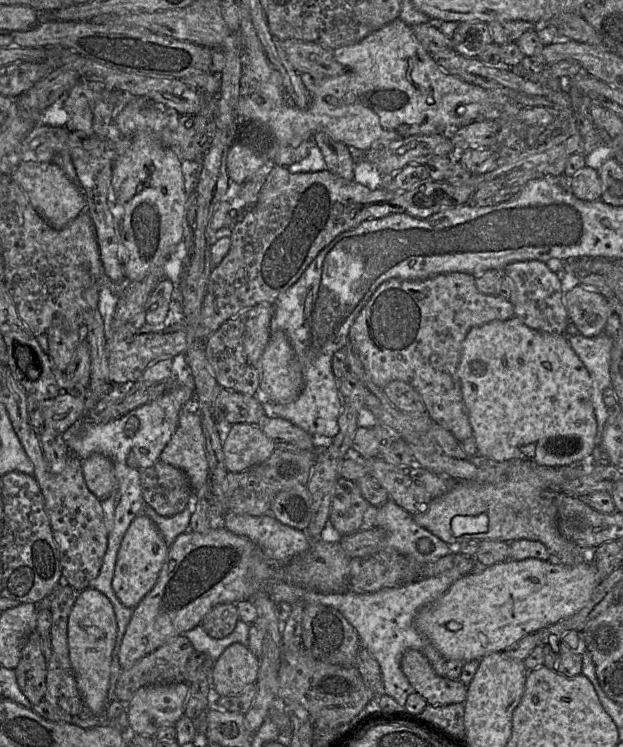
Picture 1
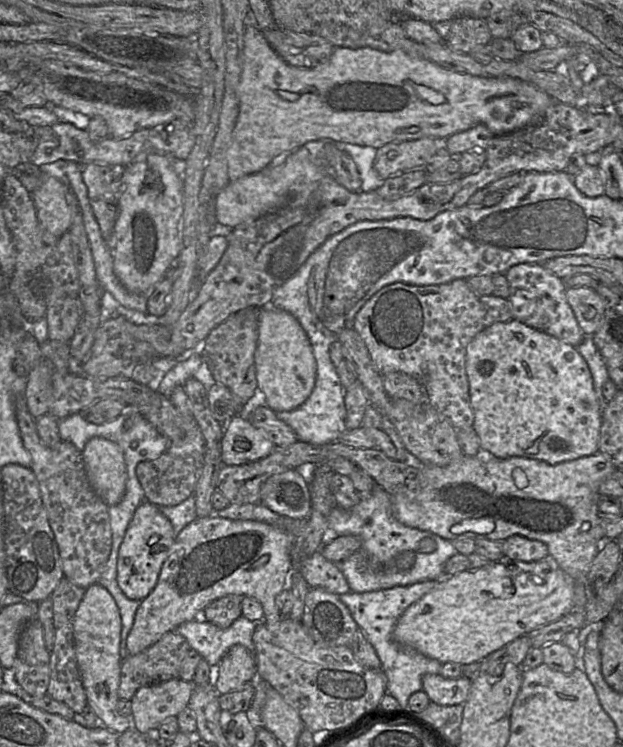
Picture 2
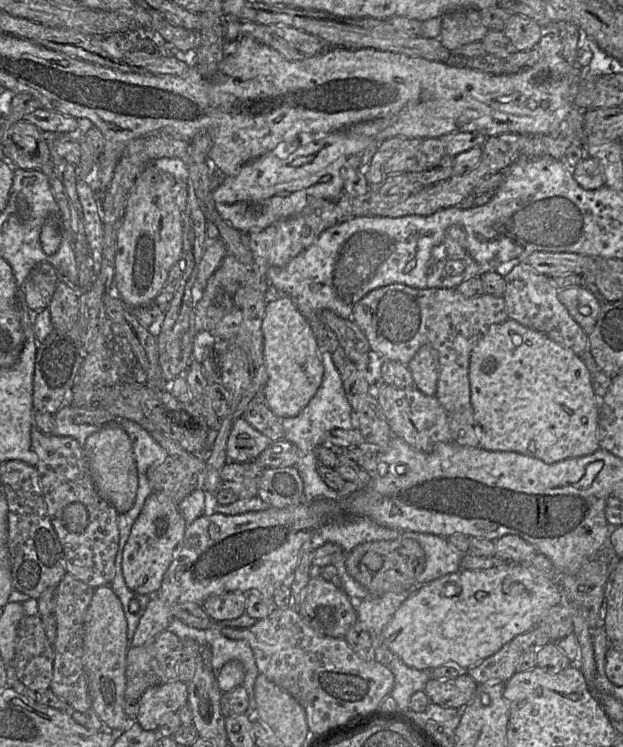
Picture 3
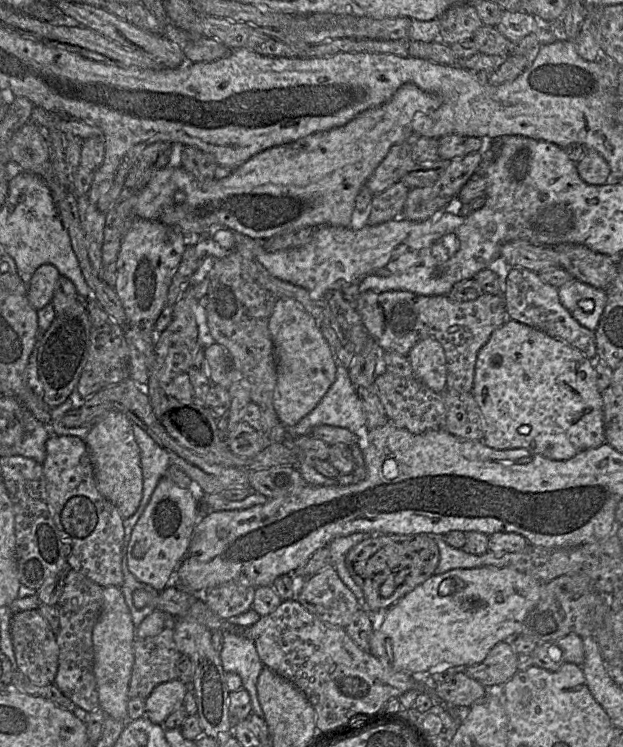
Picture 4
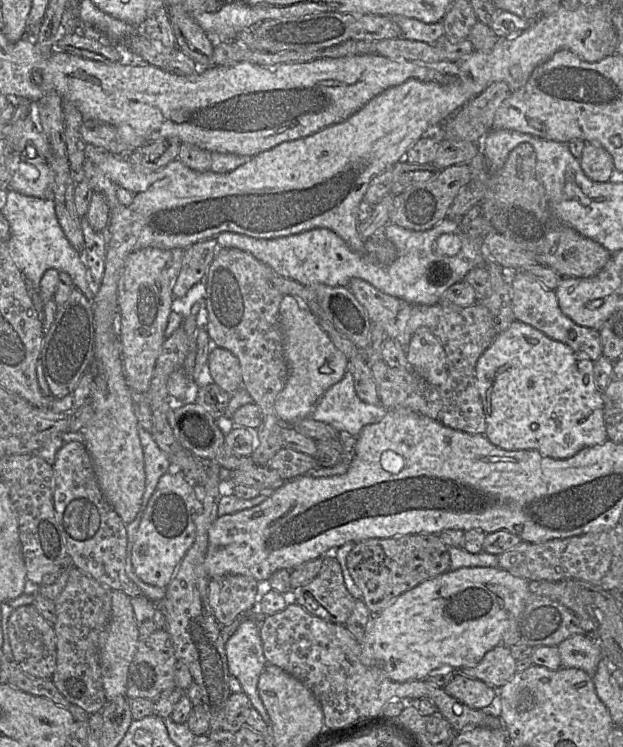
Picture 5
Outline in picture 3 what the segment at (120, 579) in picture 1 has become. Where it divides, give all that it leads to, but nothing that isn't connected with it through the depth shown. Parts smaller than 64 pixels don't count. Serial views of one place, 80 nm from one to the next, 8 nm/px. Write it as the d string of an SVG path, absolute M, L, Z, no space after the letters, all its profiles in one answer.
M152 492L145 500L122 551L122 574L129 589L149 596L160 589L164 574L183 540L186 527L187 523L177 504L163 493Z

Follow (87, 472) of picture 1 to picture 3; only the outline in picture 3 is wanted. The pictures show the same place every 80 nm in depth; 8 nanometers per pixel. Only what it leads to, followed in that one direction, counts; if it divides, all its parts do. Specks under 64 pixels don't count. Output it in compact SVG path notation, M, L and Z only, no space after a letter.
M118 424L103 425L99 431L86 439L83 449L91 478L100 497L113 506L119 514L129 511L136 499L138 471L128 434Z

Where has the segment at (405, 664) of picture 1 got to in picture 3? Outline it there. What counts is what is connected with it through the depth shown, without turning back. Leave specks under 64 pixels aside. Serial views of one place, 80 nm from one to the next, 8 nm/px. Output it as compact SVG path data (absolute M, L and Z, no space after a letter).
M464 673L455 679L434 679L427 681L424 692L430 702L444 706L463 708L476 693L478 683Z

